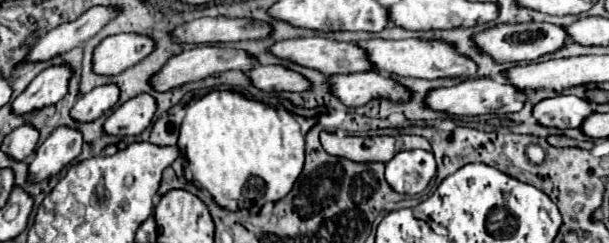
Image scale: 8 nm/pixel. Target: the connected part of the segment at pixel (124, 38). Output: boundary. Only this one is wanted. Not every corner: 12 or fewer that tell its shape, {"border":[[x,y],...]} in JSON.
{"border":[[137,33],[103,39],[93,49],[93,73],[113,77],[151,53]]}

